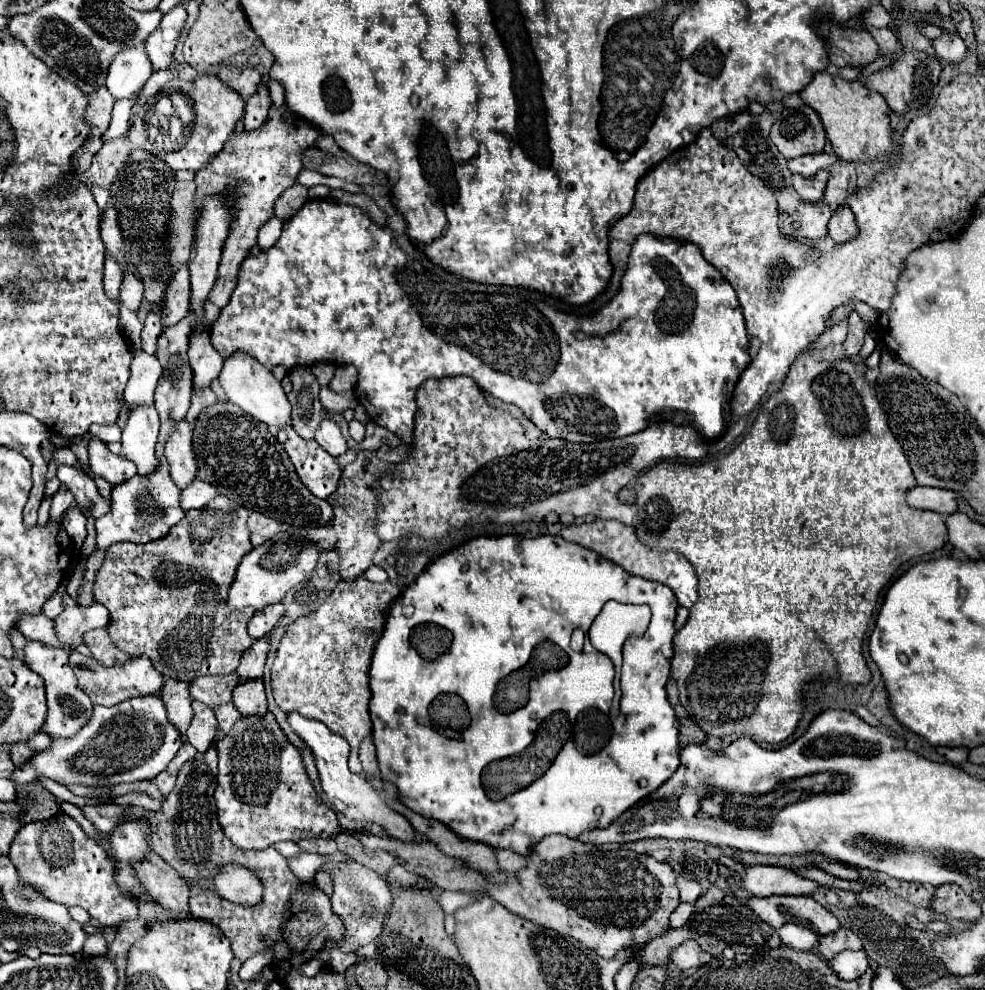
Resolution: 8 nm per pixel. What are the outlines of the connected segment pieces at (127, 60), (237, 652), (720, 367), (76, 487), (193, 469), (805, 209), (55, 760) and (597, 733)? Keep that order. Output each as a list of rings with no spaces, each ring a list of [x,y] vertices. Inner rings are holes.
[[[129,47],[115,55],[113,63],[109,65],[109,75],[105,85],[115,99],[127,99],[141,91],[151,73],[153,67],[145,49]]]
[[[215,497],[205,509],[187,511],[185,519],[177,523],[167,537],[137,545],[117,543],[107,549],[107,557],[95,579],[95,601],[109,611],[109,637],[123,653],[137,657],[147,655],[151,661],[161,661],[159,669],[169,679],[195,681],[203,675],[229,675],[235,673],[245,649],[253,639],[247,633],[247,621],[255,609],[229,609],[227,591],[233,583],[235,569],[241,557],[253,547],[249,543],[247,521],[249,511],[233,505],[227,497]]]
[[[329,199],[323,201],[307,201],[289,221],[283,223],[283,233],[279,241],[267,249],[261,251],[257,257],[249,257],[247,261],[241,263],[239,275],[237,275],[237,287],[229,299],[229,303],[221,309],[219,317],[211,325],[211,341],[213,347],[227,359],[231,353],[237,349],[249,353],[255,357],[261,365],[271,369],[273,365],[283,365],[287,369],[293,367],[311,367],[313,363],[325,361],[325,363],[351,363],[359,371],[359,381],[355,388],[355,395],[359,402],[365,407],[367,415],[371,421],[377,425],[389,429],[395,433],[405,445],[413,443],[413,417],[415,417],[415,393],[421,387],[421,383],[429,378],[446,377],[446,373],[458,373],[460,375],[469,375],[473,381],[479,385],[481,391],[513,403],[513,405],[525,405],[525,417],[535,423],[537,429],[541,429],[547,437],[553,439],[565,439],[573,443],[593,443],[593,441],[603,441],[603,439],[615,439],[615,437],[625,437],[633,435],[639,429],[645,429],[649,419],[663,409],[677,409],[677,411],[687,411],[695,415],[695,426],[705,437],[713,439],[719,437],[727,428],[730,422],[730,414],[726,414],[730,408],[730,401],[733,397],[733,387],[751,361],[749,357],[749,337],[745,331],[745,321],[743,313],[739,307],[739,301],[735,297],[733,287],[725,281],[725,277],[703,259],[701,251],[693,243],[683,243],[677,239],[659,239],[655,235],[639,235],[629,253],[629,263],[625,269],[625,275],[621,279],[621,289],[615,295],[619,299],[621,309],[621,325],[613,331],[607,333],[605,337],[589,337],[583,335],[579,329],[589,329],[589,319],[587,317],[573,317],[567,311],[559,311],[557,307],[549,305],[547,301],[541,299],[521,299],[511,293],[495,293],[493,287],[475,283],[475,281],[465,281],[457,275],[451,275],[445,271],[445,275],[433,273],[431,267],[427,267],[421,259],[405,255],[405,251],[397,245],[393,231],[383,225],[379,227],[373,223],[357,205],[341,205]]]
[[[61,465],[57,469],[57,477],[61,483],[65,483],[71,489],[71,493],[75,495],[75,503],[83,511],[85,517],[99,519],[109,513],[109,509],[111,509],[109,499],[99,495],[95,481],[91,477],[87,477],[83,471],[79,471],[75,467]]]
[[[183,419],[177,431],[165,445],[165,457],[169,461],[171,479],[179,489],[185,489],[193,479],[197,479],[197,457],[193,453],[193,433],[189,423]]]
[[[801,203],[801,207],[783,221],[783,229],[793,239],[821,241],[827,235],[831,209],[825,203]]]
[[[157,695],[133,697],[113,707],[95,707],[89,723],[71,739],[53,739],[49,749],[33,753],[23,765],[15,767],[11,781],[25,785],[35,777],[47,777],[59,785],[115,785],[153,779],[161,773],[183,741],[167,721],[165,707]]]
[[[521,535],[477,537],[437,557],[425,567],[425,571],[415,579],[415,583],[407,585],[405,591],[393,601],[385,631],[375,647],[371,673],[369,673],[371,677],[369,715],[373,721],[373,743],[377,749],[381,779],[397,787],[399,801],[405,807],[409,807],[411,811],[417,811],[423,817],[437,819],[443,825],[449,825],[449,829],[453,829],[457,837],[469,837],[469,841],[485,841],[485,845],[493,849],[511,849],[519,855],[529,855],[533,845],[537,845],[537,841],[541,841],[545,835],[559,833],[567,837],[579,837],[585,831],[609,827],[621,813],[625,813],[645,795],[661,787],[665,779],[669,779],[679,767],[677,717],[675,717],[673,707],[667,701],[667,691],[665,691],[667,679],[671,675],[669,661],[673,657],[671,639],[675,635],[675,629],[673,629],[675,609],[677,609],[677,599],[667,585],[645,581],[637,575],[625,573],[619,565],[605,561],[605,557],[601,557],[599,553],[593,553],[591,549],[585,549],[577,543],[569,543],[553,535],[541,535],[533,539],[521,537]],[[613,595],[623,597],[623,603],[647,603],[653,611],[645,633],[641,637],[629,637],[629,641],[625,641],[623,667],[619,671],[613,669],[613,663],[609,661],[609,657],[593,649],[587,637],[585,637],[583,651],[573,651],[569,647],[573,629],[581,627],[587,633],[589,625],[599,615],[605,601],[613,599]],[[539,641],[553,641],[563,651],[569,651],[569,663],[561,669],[545,669],[545,667],[535,665],[533,651],[539,645]],[[617,689],[619,689],[619,715],[613,717],[611,707],[613,707]],[[639,779],[647,779],[647,789],[641,789]]]

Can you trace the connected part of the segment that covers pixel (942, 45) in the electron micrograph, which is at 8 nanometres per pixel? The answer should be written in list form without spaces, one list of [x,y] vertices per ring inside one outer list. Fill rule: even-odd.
[[[943,33],[941,39],[935,39],[935,53],[939,59],[943,61],[951,61],[951,63],[959,63],[967,57],[967,47],[963,43],[963,39],[957,33]]]

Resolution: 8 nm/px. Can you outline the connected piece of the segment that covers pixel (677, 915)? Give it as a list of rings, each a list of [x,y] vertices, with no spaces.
[[[679,903],[679,907],[671,913],[671,927],[673,929],[683,927],[689,921],[691,913],[693,913],[693,905],[691,903]]]

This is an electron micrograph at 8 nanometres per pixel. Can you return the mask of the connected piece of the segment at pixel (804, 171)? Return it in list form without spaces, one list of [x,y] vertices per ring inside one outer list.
[[[819,153],[819,155],[803,155],[803,157],[797,157],[797,159],[791,159],[791,161],[787,163],[787,167],[789,167],[789,171],[791,171],[793,175],[813,177],[817,171],[829,169],[835,161],[837,161],[835,155]]]

